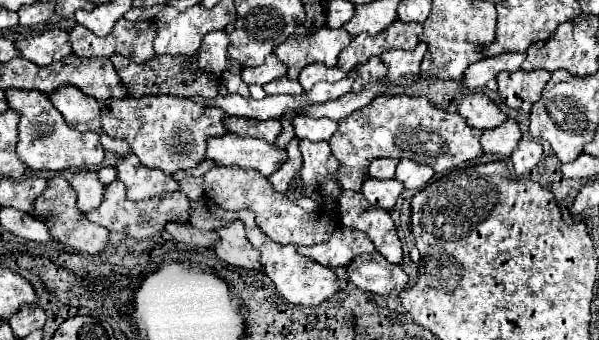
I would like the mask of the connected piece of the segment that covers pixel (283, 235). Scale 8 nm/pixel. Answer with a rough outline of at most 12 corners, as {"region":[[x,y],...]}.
{"region":[[214,167],[208,199],[252,209],[280,245],[328,241],[336,221],[306,211],[254,169]]}

